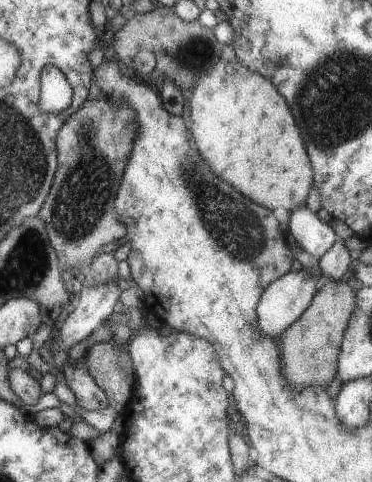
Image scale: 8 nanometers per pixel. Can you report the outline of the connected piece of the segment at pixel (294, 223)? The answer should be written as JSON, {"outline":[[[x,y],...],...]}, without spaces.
{"outline":[[[308,205],[291,212],[288,226],[298,245],[315,258],[321,258],[338,237],[328,222],[322,221]]]}

